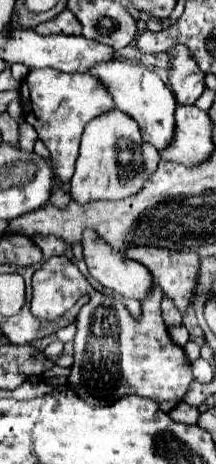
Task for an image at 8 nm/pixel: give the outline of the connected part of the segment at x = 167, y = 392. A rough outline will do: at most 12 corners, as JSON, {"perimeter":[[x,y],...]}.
{"perimeter":[[100,291],[76,317],[68,385],[102,407],[124,395],[168,413],[192,383],[160,315]]}

